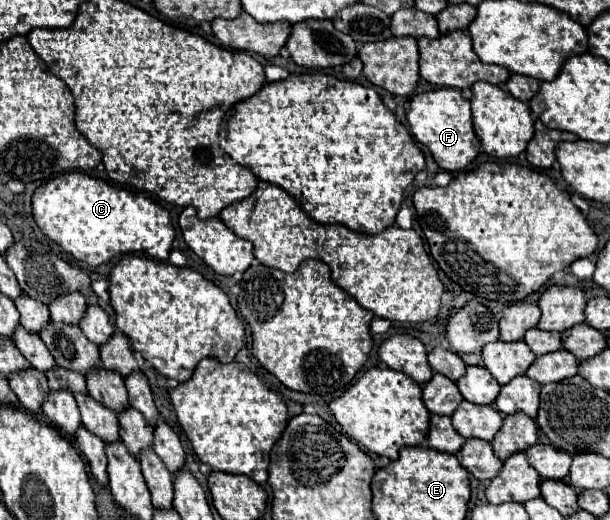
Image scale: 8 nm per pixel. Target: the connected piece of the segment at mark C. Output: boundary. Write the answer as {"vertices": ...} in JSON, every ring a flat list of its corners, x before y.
{"vertices":[[78,171,62,173,40,185,32,195,32,217,50,241,94,267,116,255,140,251,154,259,168,259,174,241,174,227,164,207,142,193,116,191,106,181]]}

